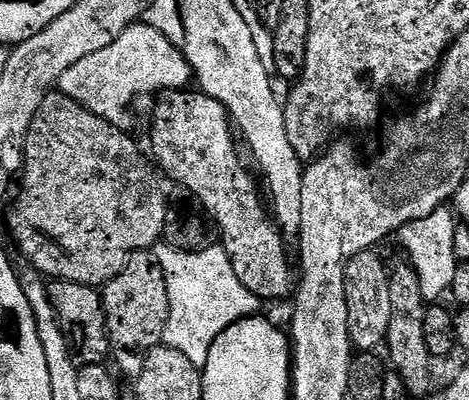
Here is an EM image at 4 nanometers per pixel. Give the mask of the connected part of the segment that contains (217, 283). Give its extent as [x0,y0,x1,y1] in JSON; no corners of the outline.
[155,243,263,370]

